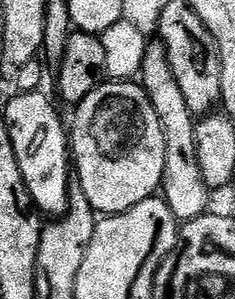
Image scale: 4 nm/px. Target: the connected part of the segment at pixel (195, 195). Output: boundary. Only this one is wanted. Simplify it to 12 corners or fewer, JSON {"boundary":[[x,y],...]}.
{"boundary":[[163,44],[138,80],[166,138],[162,199],[177,221],[209,211],[196,120]]}

